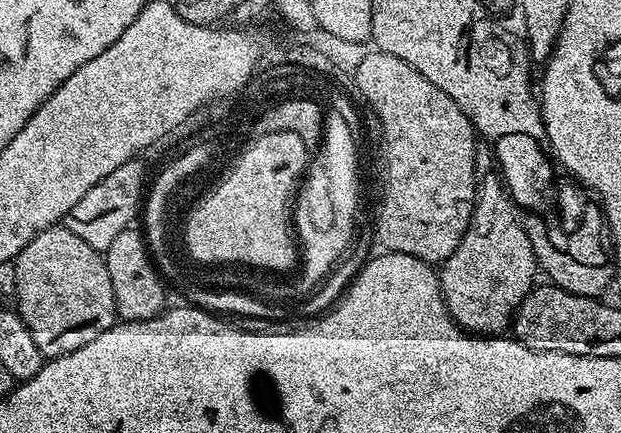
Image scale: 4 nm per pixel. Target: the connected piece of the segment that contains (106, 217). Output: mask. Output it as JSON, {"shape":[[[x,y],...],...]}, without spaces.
{"shape":[[[135,158],[124,162],[124,166],[116,166],[108,178],[100,178],[76,206],[67,214],[64,226],[72,230],[88,246],[92,246],[97,252],[105,253],[108,246],[112,246],[112,241],[116,239],[116,234],[120,234],[125,228],[131,227],[139,219],[144,197],[144,189],[148,184],[146,178],[146,168],[141,164],[141,159]]]}

